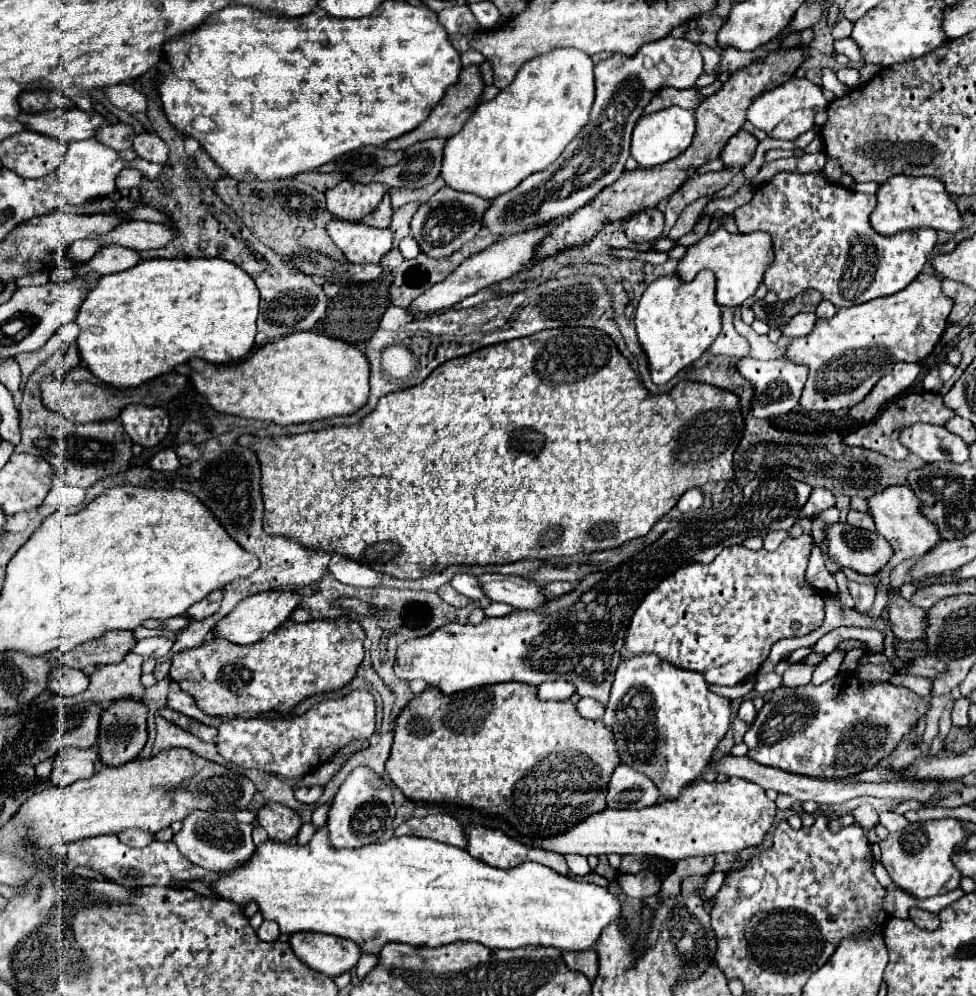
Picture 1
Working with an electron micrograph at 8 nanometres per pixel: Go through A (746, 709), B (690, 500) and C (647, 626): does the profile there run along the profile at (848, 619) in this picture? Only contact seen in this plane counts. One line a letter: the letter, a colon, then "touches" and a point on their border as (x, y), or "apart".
A: apart
B: apart
C: touches (823, 617)

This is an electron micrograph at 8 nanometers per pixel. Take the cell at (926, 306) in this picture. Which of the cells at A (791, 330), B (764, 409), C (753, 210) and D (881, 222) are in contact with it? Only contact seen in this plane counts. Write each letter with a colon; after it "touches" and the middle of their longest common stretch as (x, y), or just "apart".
A: touches (809, 333)
B: touches (806, 378)
C: touches (882, 296)
D: apart

